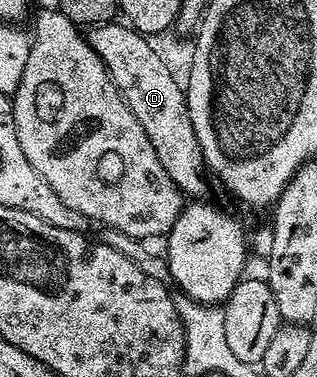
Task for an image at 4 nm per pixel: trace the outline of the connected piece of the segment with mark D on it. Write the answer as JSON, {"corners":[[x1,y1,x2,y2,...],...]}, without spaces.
{"corners":[[122,22,95,25,89,29,87,37,88,44,102,58,112,81,118,86,119,92,122,93,127,105,130,106,131,112,141,123,147,137,150,138,151,145,155,153,158,154,158,160,166,174,170,175,170,180,174,182,176,188,183,195,190,198,203,197,200,195,206,190,207,178,204,152,198,144,197,134,194,132,193,122,190,120,187,93,183,85,178,84,167,62,149,43,151,41,144,34]]}

